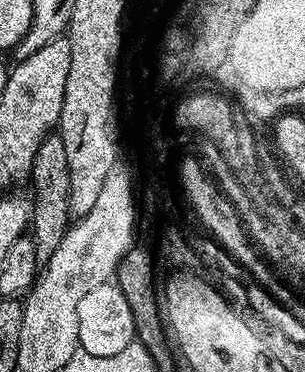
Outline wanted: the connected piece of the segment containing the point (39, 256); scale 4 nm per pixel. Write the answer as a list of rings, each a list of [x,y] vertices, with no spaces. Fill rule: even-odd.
[[[53,132],[44,138],[40,147],[34,152],[34,164],[30,175],[32,182],[32,220],[30,223],[30,237],[34,244],[37,263],[43,264],[54,256],[55,249],[66,236],[70,225],[68,212],[68,169],[66,168],[66,150],[62,148],[59,133]]]

